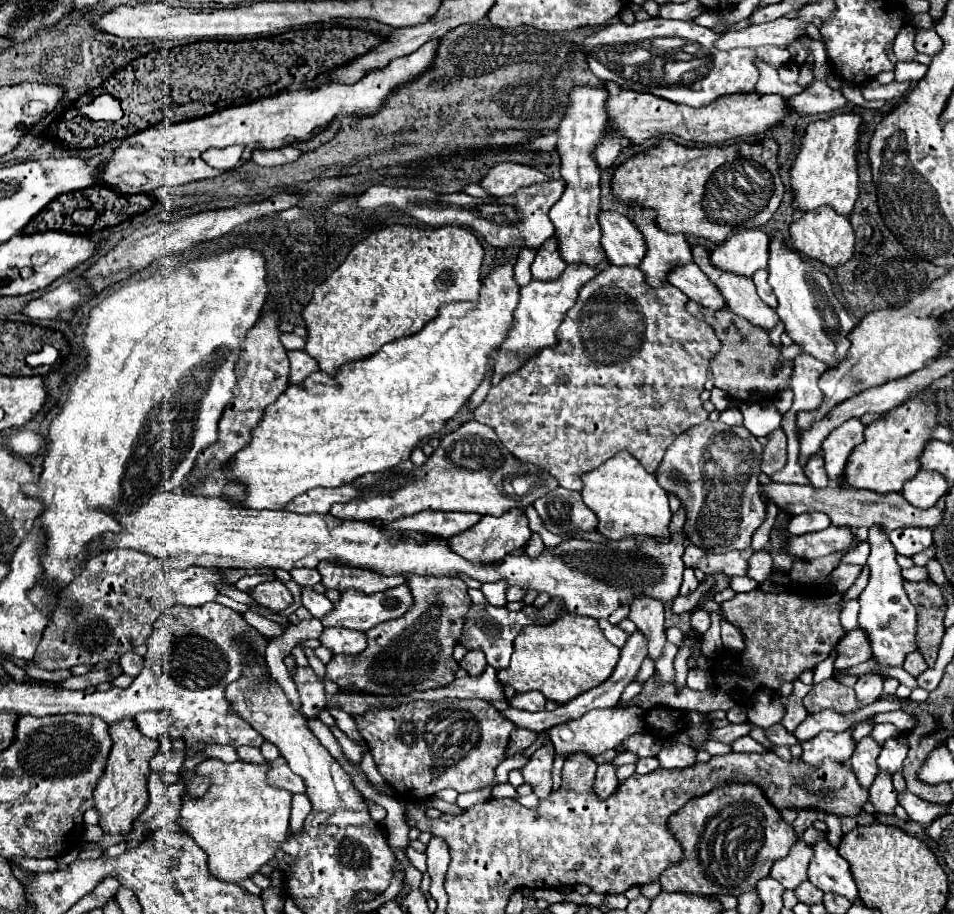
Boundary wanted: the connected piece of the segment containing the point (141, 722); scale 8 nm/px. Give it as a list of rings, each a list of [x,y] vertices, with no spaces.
[[[142,712],[134,718],[138,730],[148,736],[148,738],[160,738],[162,734],[168,732],[170,726],[170,718],[166,718],[166,714],[160,712]]]

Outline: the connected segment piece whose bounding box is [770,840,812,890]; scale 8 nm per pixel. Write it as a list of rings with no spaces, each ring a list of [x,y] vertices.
[[[798,840],[792,848],[790,854],[778,862],[774,862],[770,876],[778,880],[786,890],[794,890],[798,884],[808,880],[808,862],[812,858],[812,850],[806,842]]]

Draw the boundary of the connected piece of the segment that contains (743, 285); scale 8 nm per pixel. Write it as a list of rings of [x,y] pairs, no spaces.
[[[694,246],[692,256],[694,256],[694,262],[704,270],[704,274],[722,290],[722,294],[726,294],[728,308],[734,314],[742,316],[744,320],[748,320],[750,324],[754,324],[766,332],[776,328],[776,324],[780,320],[776,310],[766,306],[760,300],[756,286],[750,278],[738,278],[736,274],[726,274],[722,270],[714,270],[714,266],[710,266],[708,252],[702,246]]]

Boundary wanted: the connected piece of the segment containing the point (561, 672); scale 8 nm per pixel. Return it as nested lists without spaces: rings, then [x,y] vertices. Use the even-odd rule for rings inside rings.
[[[564,614],[556,622],[548,626],[526,626],[514,640],[514,652],[512,652],[512,662],[508,668],[498,670],[498,680],[502,684],[512,686],[518,694],[530,692],[530,690],[540,690],[548,700],[554,700],[558,704],[566,704],[572,698],[584,694],[590,688],[600,686],[614,670],[616,662],[620,658],[620,650],[612,646],[602,630],[598,628],[598,620],[586,618],[586,616],[574,616],[574,614]]]

